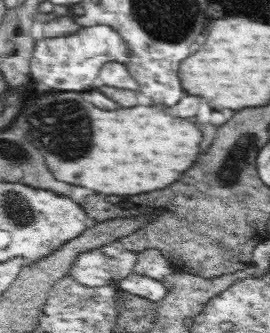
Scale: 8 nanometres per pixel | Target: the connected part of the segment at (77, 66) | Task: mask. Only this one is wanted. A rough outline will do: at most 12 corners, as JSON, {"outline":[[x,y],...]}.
{"outline":[[107,25],[35,40],[39,89],[88,91],[128,49]]}

